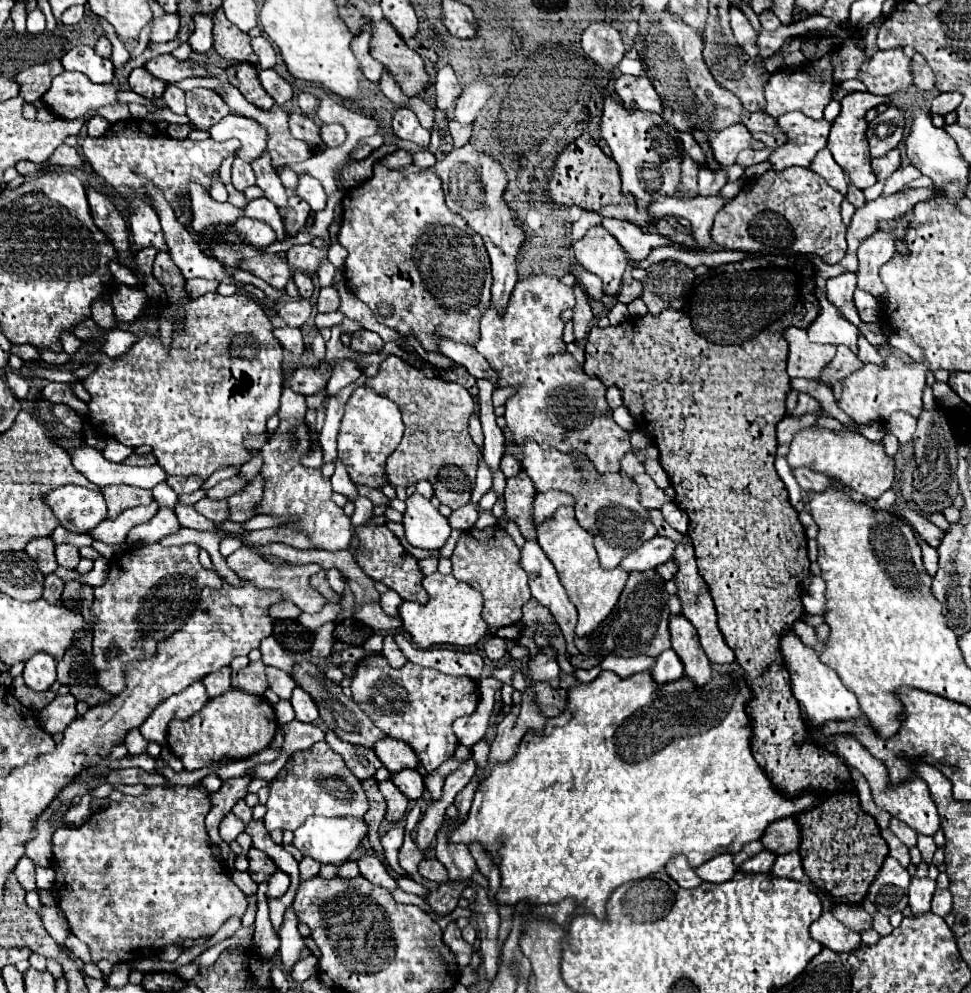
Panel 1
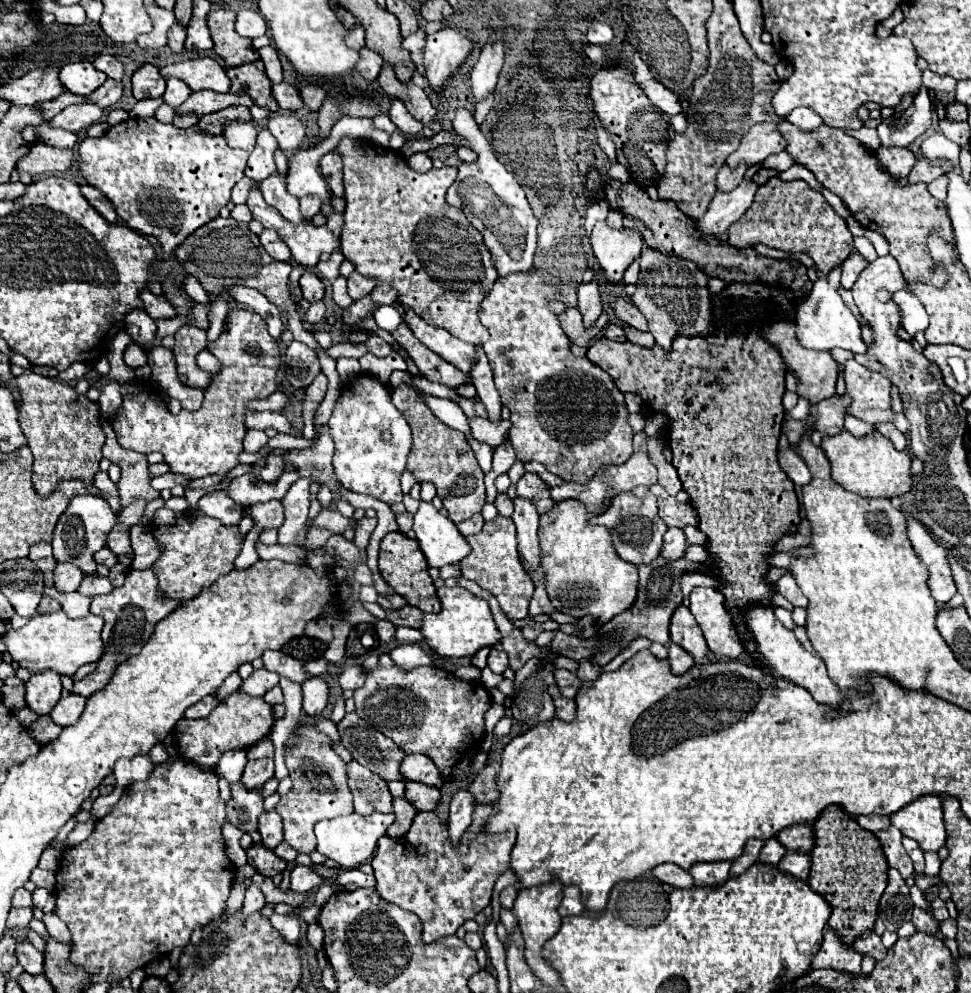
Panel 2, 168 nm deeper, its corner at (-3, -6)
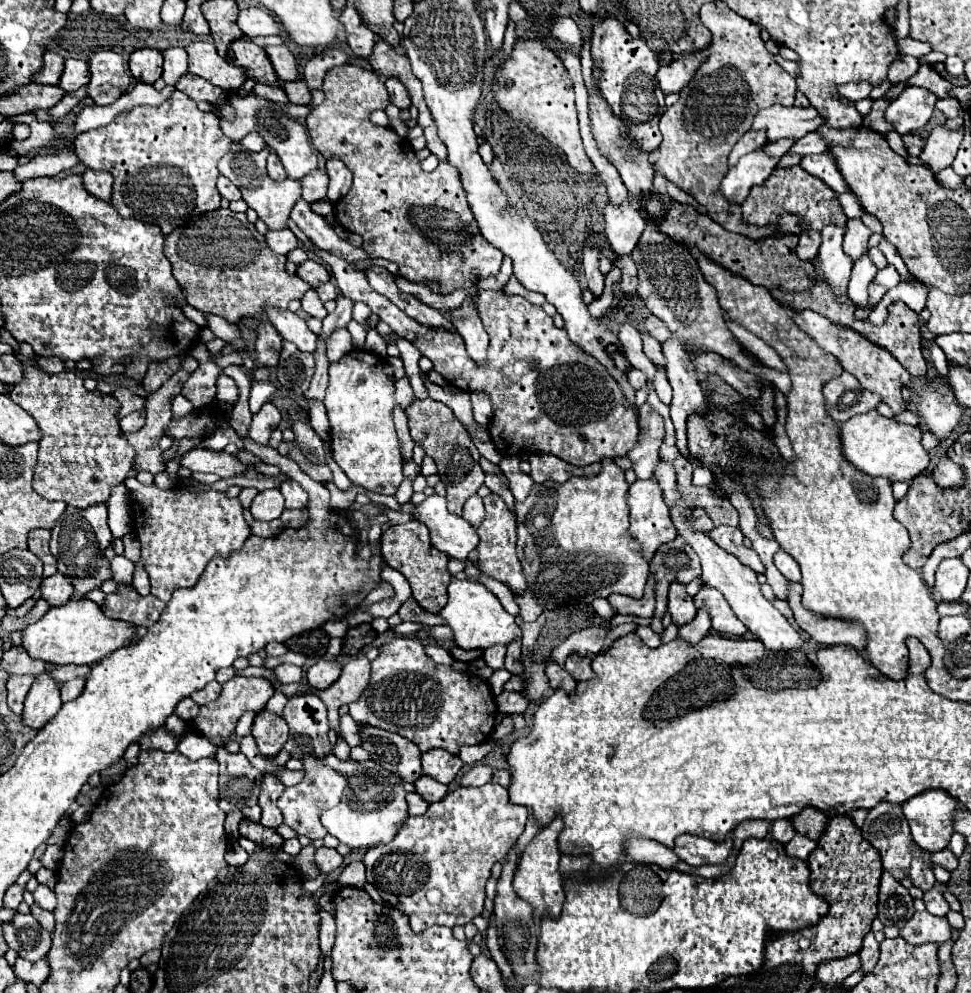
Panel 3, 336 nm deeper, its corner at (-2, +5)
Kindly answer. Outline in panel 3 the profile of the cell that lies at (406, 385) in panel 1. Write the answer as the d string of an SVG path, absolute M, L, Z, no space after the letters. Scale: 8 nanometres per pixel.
M431 397L423 401L413 399L411 405L405 407L405 415L409 419L409 431L413 441L425 449L425 455L433 457L437 465L437 475L447 487L447 509L455 515L461 515L465 501L477 493L477 489L483 485L485 479L485 473L479 467L481 453L471 441L471 435L447 405L433 401Z

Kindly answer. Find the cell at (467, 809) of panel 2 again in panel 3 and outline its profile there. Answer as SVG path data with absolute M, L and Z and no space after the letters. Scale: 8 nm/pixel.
M473 765L463 777L461 777L461 787L481 787L491 781L493 767L489 765Z

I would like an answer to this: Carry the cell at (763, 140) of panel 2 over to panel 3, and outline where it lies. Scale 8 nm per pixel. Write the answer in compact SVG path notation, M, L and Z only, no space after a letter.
M771 105L761 109L755 115L753 131L765 131L767 141L775 143L779 139L799 139L809 131L815 131L823 119L813 107L785 107L785 105Z

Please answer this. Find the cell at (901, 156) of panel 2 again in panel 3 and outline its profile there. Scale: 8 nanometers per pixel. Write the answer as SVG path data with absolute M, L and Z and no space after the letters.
M903 135L903 143L905 143L905 149L907 149L907 155L909 157L917 157L925 145L925 141L919 137L919 135Z

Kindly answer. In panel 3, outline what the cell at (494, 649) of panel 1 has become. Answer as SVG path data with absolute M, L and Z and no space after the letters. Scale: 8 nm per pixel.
M493 645L483 651L483 659L491 669L501 669L503 659L505 659L505 647L503 645Z

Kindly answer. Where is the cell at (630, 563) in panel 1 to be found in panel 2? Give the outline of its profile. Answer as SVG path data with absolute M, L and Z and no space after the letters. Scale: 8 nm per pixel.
M668 528L660 556L666 556L670 560L678 560L678 556L686 554L688 546L690 546L690 542L686 540L686 534L682 532L682 528Z

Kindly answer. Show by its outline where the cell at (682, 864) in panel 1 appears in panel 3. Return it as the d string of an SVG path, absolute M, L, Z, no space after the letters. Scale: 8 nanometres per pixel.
M631 837L627 847L629 847L627 857L633 863L645 863L645 865L655 863L661 869L675 869L675 865L679 863L677 855L669 847L659 845L657 841L651 841L651 839Z

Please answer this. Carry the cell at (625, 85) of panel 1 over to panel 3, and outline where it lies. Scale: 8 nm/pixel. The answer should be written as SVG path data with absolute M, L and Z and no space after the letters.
M697 51L697 53L687 53L685 57L677 57L671 65L667 67L659 67L657 71L657 81L659 87L665 95L671 93L679 93L681 87L685 87L685 83L695 75L697 67L701 65L701 61L705 61L707 51Z

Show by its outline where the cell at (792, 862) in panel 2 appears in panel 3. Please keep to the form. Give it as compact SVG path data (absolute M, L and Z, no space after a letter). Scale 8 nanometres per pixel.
M795 835L795 837L785 845L785 851L789 853L789 857L807 861L807 857L809 857L811 851L815 849L815 845L817 845L817 841L811 841L811 839L807 839L807 837Z

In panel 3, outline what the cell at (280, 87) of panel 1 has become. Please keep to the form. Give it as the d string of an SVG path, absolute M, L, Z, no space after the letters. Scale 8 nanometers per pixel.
M303 79L297 81L285 81L283 83L283 91L287 93L291 103L299 103L299 105L307 105L311 101L311 91L307 89Z

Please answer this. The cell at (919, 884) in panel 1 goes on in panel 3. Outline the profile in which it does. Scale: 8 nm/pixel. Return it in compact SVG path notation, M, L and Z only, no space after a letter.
M927 911L915 913L899 933L905 941L913 945L921 943L945 943L951 937L951 925L945 917L933 917Z

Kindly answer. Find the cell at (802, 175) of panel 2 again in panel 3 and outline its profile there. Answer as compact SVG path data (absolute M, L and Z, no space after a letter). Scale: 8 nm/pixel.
M827 153L821 155L813 155L813 157L801 157L799 163L807 173L811 173L813 177L821 179L823 183L827 183L835 193L845 193L847 183L841 179L841 173L837 169L837 165L833 163L831 157L827 157Z

